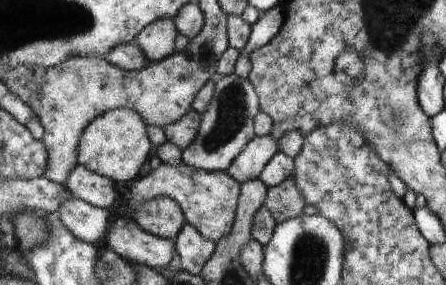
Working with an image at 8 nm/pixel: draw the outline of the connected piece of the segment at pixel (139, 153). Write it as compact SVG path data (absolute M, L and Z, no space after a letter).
M113 108L91 121L83 132L78 149L78 164L113 181L131 181L151 153L149 127L134 109Z

